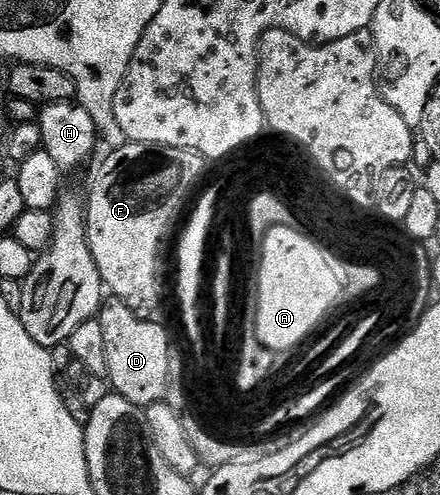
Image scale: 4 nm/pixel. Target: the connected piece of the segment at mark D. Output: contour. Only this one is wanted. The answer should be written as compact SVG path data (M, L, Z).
M116 299L110 300L102 308L99 314L99 320L103 323L103 336L107 342L107 380L115 390L116 396L126 397L131 403L142 407L148 407L156 401L166 400L170 392L170 380L174 376L173 357L169 354L169 333L148 316L131 311L123 301Z

